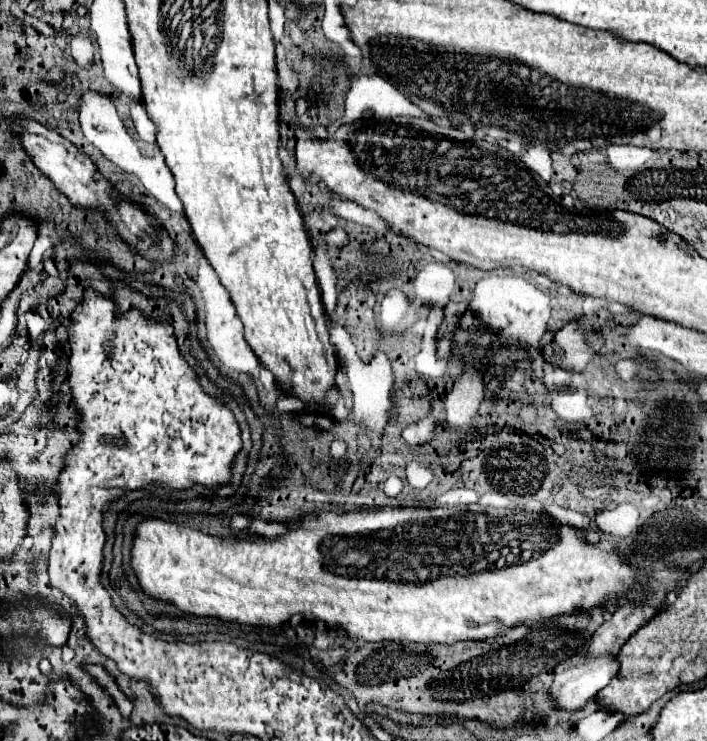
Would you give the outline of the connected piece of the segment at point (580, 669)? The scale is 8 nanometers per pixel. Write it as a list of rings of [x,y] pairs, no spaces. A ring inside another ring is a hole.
[[[604,653],[588,657],[580,665],[558,673],[552,685],[552,699],[560,709],[580,709],[590,697],[596,697],[612,681],[618,667],[616,655]]]

